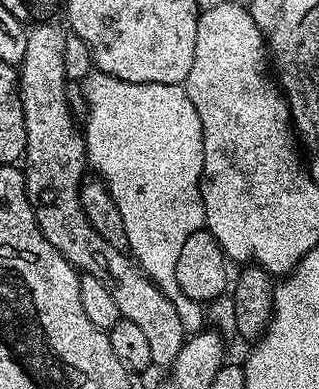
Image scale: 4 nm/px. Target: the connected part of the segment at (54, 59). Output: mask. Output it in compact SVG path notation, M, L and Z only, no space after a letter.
M37 23L29 29L27 51L19 66L19 92L23 119L27 127L27 143L23 158L25 190L43 239L71 263L78 274L99 279L115 299L122 318L136 323L147 334L153 365L173 364L187 340L187 327L181 322L177 305L149 280L124 252L114 249L84 214L80 191L87 174L85 138L73 122L69 106L69 89L63 71L63 43L66 30L50 23Z

